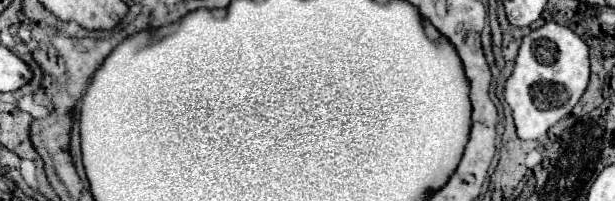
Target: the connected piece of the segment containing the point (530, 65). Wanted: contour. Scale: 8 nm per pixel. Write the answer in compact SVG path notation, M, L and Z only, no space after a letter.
M547 22L523 38L515 70L505 82L505 100L513 110L517 134L523 140L541 140L583 96L589 84L589 46L567 26Z

